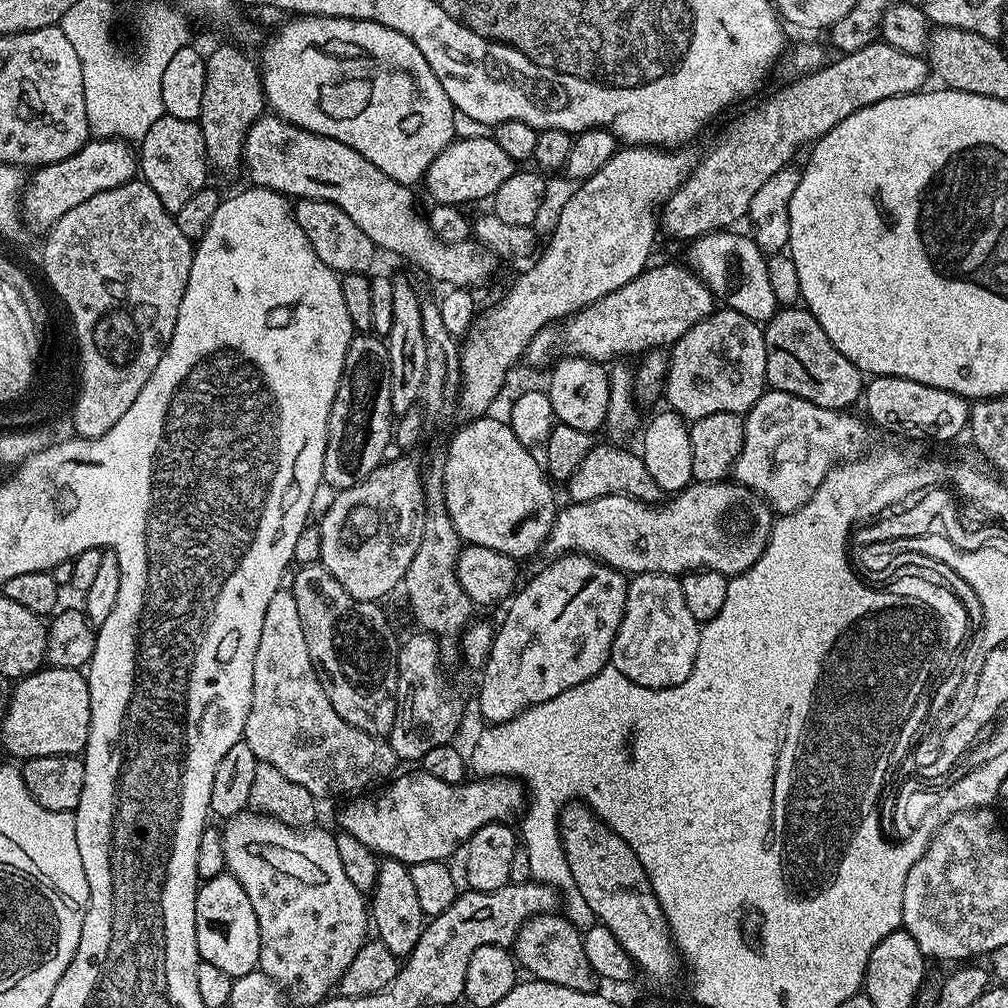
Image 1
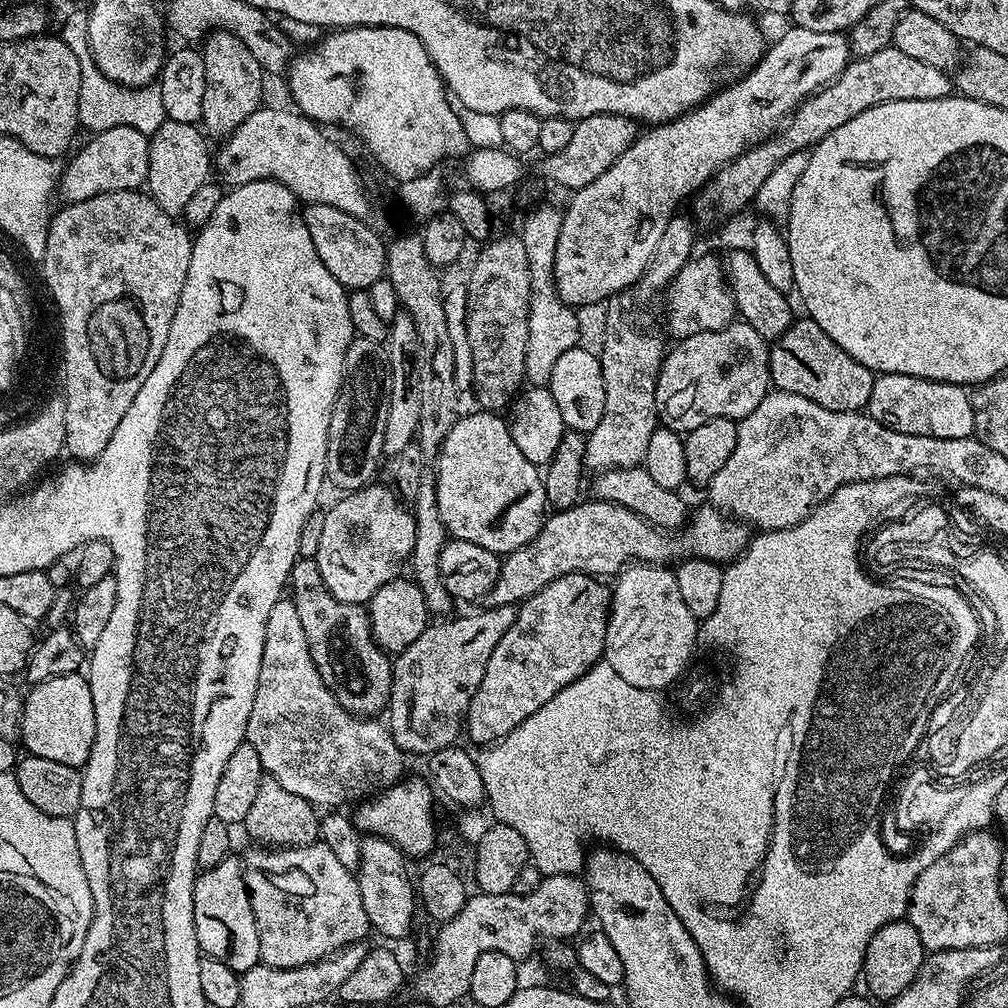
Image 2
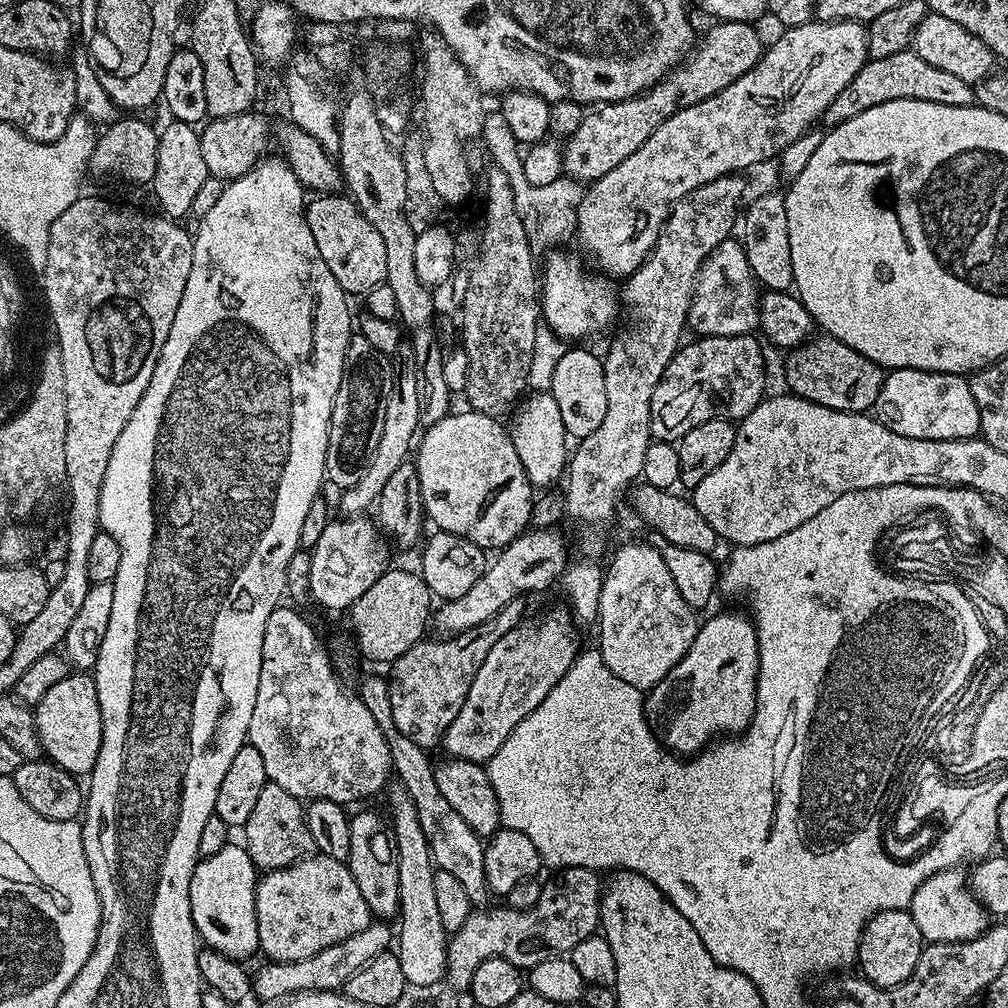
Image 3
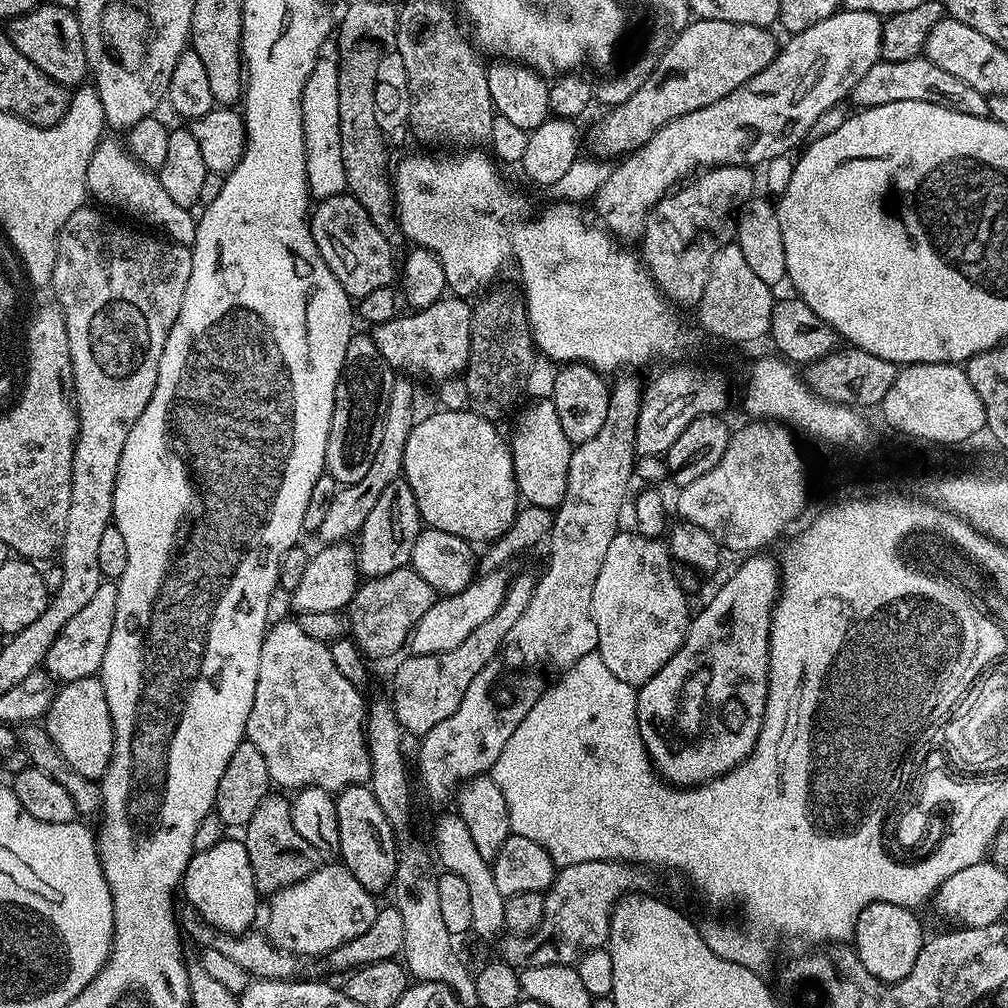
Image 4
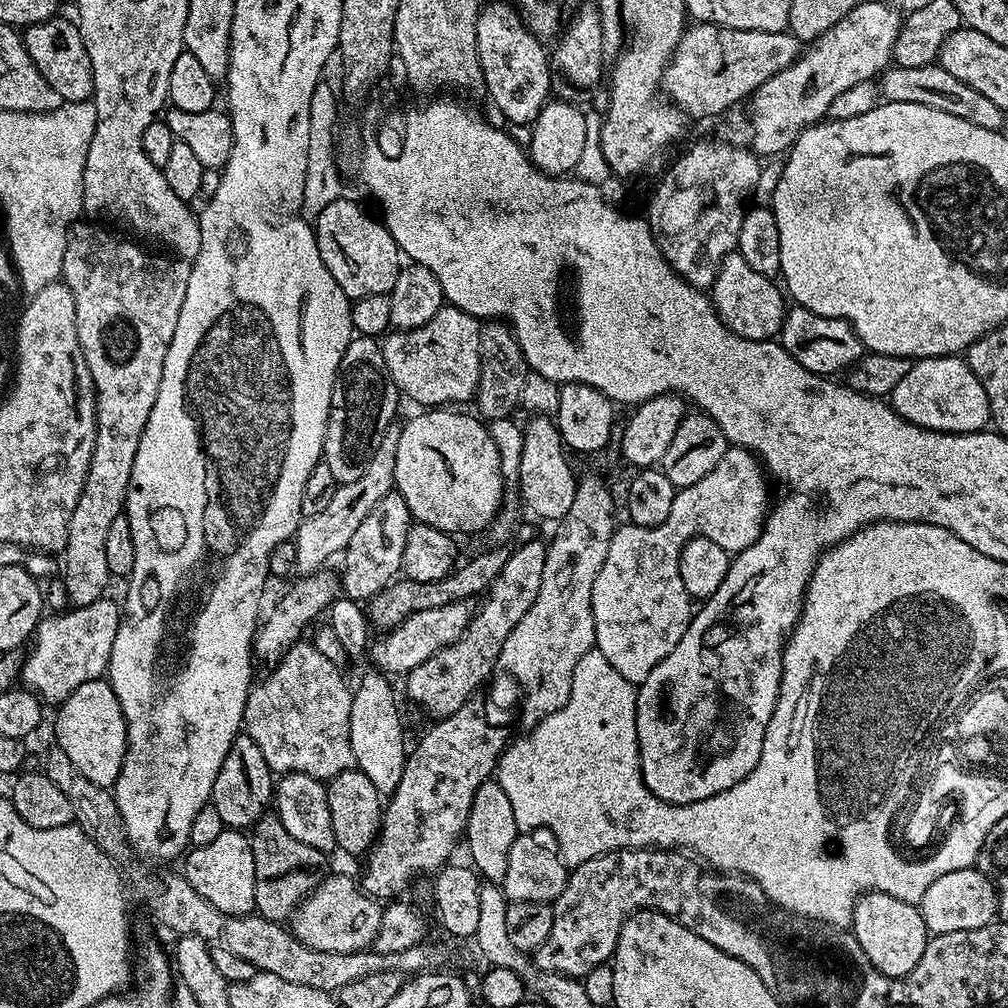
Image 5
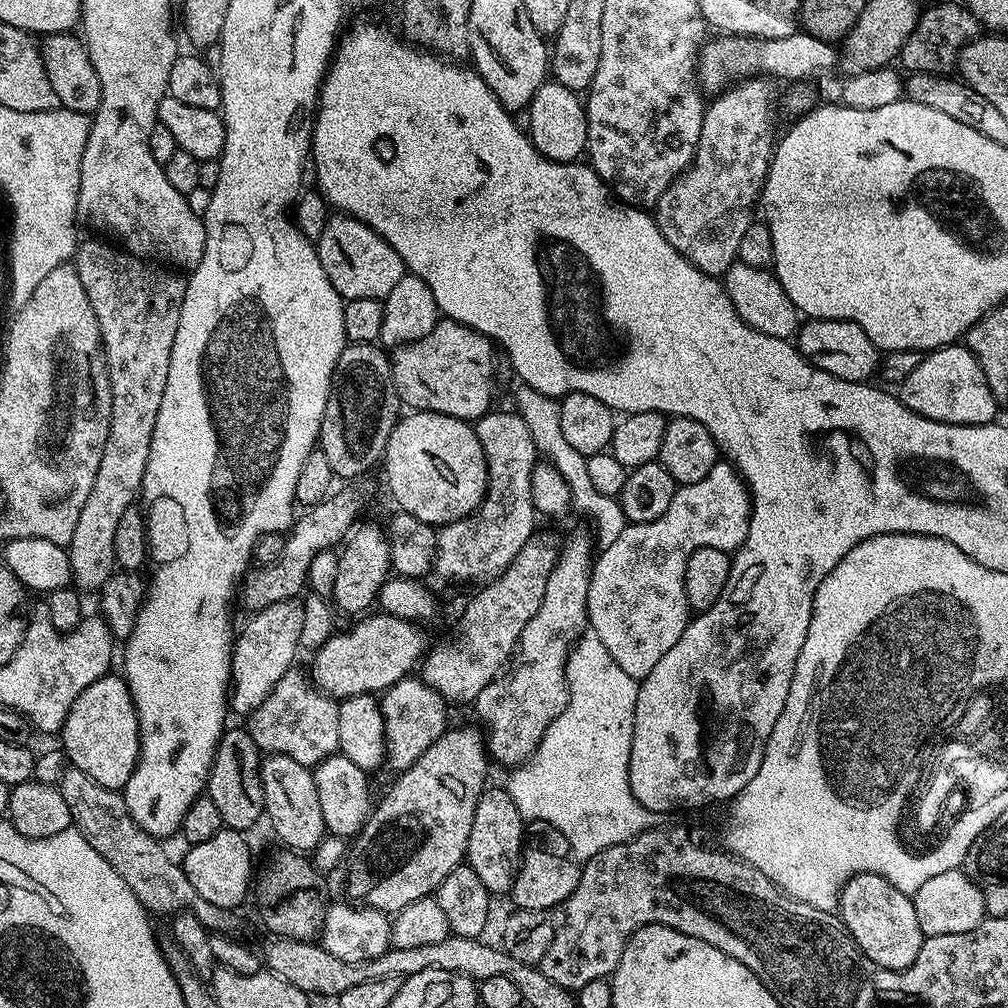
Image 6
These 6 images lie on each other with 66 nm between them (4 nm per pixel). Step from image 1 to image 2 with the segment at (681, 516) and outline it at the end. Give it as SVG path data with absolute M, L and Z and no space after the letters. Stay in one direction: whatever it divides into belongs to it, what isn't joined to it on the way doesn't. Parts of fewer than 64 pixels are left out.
M592 498L589 504L584 503L577 502L574 507L561 512L553 511L529 544L501 559L498 582L494 582L486 597L491 607L519 605L554 582L554 578L571 572L612 578L623 572L629 562L664 566L672 555L708 559L714 564L727 566L742 555L750 539L749 525L733 520L711 506L700 508L697 512L695 509L677 535L681 536L672 541L667 531L653 526L649 520L643 520L626 506L599 498Z

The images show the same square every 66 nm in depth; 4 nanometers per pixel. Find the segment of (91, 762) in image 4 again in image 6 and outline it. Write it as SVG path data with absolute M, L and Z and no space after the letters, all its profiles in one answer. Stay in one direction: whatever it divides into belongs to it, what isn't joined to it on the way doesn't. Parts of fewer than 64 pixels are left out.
M123 675L98 678L94 686L86 686L86 690L74 698L74 706L70 706L70 714L66 714L63 736L62 749L71 767L90 774L94 782L107 788L122 790L126 782L130 782L130 774L134 774L140 760L140 723Z

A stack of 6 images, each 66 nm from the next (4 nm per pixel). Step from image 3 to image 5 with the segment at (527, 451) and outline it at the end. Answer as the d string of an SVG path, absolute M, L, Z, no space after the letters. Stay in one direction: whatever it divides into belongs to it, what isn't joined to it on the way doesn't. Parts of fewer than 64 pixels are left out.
M533 415L528 419L528 424L523 425L523 450L516 487L518 496L523 507L525 504L538 517L559 522L570 512L578 478L566 460L568 454L555 421L547 415Z

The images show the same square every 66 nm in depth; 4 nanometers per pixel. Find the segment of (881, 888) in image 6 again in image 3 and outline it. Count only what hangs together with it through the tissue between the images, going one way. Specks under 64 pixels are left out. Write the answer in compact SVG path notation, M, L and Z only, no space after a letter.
M899 908L878 913L868 920L860 939L858 968L864 971L861 972L863 979L879 988L905 984L914 974L914 966L918 966L925 943L922 930L918 930L918 922L914 922L911 911Z

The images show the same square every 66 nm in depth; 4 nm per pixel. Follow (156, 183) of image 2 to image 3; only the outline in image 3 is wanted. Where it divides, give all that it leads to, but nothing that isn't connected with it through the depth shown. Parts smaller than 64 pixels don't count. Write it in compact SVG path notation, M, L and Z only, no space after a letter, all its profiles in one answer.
M172 120L164 129L159 129L158 135L158 166L154 170L150 191L156 195L163 215L169 218L184 218L180 216L187 217L191 213L198 189L208 177L206 162L202 159L200 132L191 124Z

